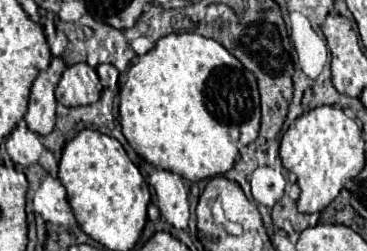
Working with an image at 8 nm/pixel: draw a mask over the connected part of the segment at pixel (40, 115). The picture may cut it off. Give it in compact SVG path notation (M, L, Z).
M54 57L50 67L46 71L42 71L34 85L32 85L32 93L30 93L30 105L28 105L28 113L24 117L26 125L30 131L38 133L38 135L50 135L56 123L56 99L54 99L54 89L64 73L66 65L60 57Z

